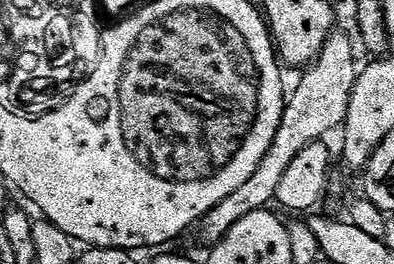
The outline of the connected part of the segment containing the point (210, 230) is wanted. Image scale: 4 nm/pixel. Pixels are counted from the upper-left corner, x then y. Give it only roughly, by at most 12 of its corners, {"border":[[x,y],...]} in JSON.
{"border":[[332,33],[286,98],[265,159],[203,217],[213,247],[276,200],[289,163],[347,118],[355,49]]}

